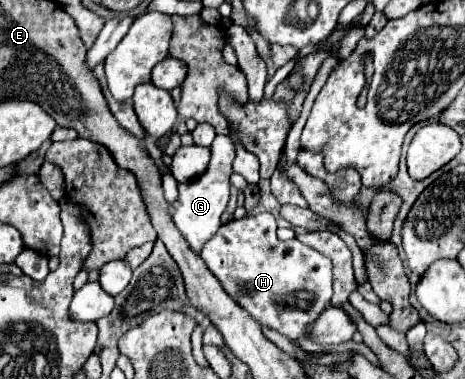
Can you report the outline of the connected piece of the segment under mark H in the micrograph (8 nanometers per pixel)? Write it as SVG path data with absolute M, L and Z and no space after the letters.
M257 214L257 216L245 216L243 220L231 220L223 224L217 234L207 240L199 252L199 256L205 260L207 268L217 276L217 280L223 284L225 292L241 304L261 326L273 328L281 332L287 338L299 340L305 338L309 332L309 324L315 322L321 312L329 306L329 300L333 296L333 274L331 274L331 260L323 256L321 252L301 244L299 240L277 240L277 226L273 214Z

